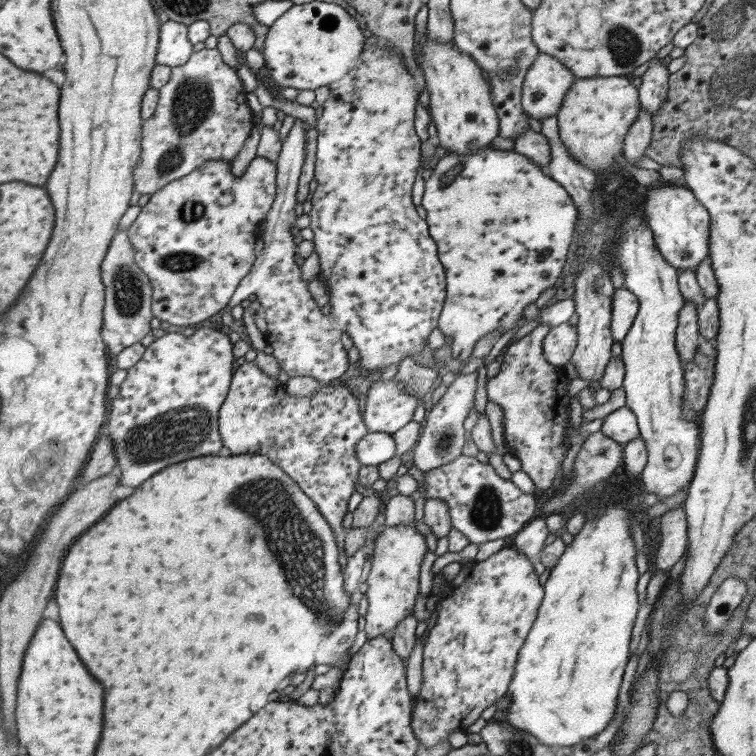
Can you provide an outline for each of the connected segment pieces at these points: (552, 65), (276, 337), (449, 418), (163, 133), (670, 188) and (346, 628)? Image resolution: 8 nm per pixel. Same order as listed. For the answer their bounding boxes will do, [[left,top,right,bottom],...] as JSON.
[[521,52,575,121],[222,119,348,384],[414,373,477,473],[133,48,253,195],[642,179,710,271],[315,599,359,668]]

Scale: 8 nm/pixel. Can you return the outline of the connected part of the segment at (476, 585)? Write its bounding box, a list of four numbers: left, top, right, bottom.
[411,547,545,746]

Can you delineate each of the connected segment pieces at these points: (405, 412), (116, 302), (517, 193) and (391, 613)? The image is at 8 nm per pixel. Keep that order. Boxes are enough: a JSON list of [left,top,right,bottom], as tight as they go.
[[363,379,421,434],[101,230,154,347],[422,147,579,360],[366,524,428,640]]

